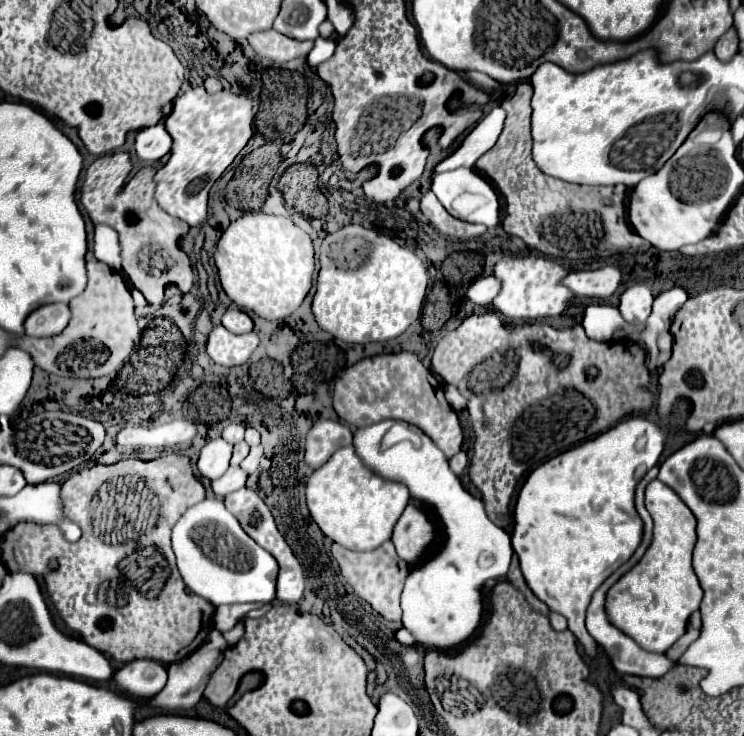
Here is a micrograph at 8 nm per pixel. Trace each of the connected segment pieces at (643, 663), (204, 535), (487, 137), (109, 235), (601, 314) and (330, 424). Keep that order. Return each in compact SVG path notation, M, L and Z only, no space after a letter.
M628 563L626 567L622 567L622 569L618 569L596 593L594 593L594 601L590 603L590 607L588 607L588 613L586 613L586 629L588 629L588 633L594 637L594 641L600 645L600 647L604 647L604 651L606 651L606 655L610 657L610 661L612 661L612 667L620 673L620 675L638 675L638 677L662 677L670 667L674 667L674 663L672 661L668 661L668 657L664 657L664 655L654 655L654 653L650 653L650 651L644 651L642 647L638 647L636 645L636 641L634 639L630 639L626 633L622 633L618 627L614 627L612 623L610 623L610 619L608 619L608 615L606 615L606 609L604 609L604 599L606 599L606 591L610 589L610 585L618 579L618 577L622 577L628 569L632 567L632 563Z
M204 499L180 517L172 531L172 549L186 587L214 607L272 603L276 599L276 579L280 571L276 559L244 533L220 499Z
M494 109L490 111L490 115L486 115L464 139L464 143L458 147L458 151L454 151L454 155L446 157L444 161L440 161L436 165L436 173L442 171L450 171L450 169L458 169L458 167L474 167L474 163L494 147L494 143L498 141L498 125L494 129Z
M96 223L94 227L94 255L98 261L106 263L108 267L122 271L122 255L120 255L120 241L118 231L110 225Z
M588 305L584 311L582 327L594 341L612 341L618 329L624 331L626 339L630 339L634 333L640 333L644 329L644 325L632 325L624 321L620 311L610 305Z
M318 421L306 435L306 463L318 469L344 445L352 445L352 433L346 425L338 421Z

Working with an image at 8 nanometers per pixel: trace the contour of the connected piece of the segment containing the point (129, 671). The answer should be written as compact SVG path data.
M130 661L116 669L114 683L132 697L154 697L166 685L166 667L158 661Z

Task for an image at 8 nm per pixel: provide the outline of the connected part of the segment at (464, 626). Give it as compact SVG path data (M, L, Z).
M380 421L372 427L362 427L354 431L354 447L358 457L378 475L400 481L410 489L414 499L420 499L428 505L434 505L446 529L446 543L442 551L414 569L402 591L402 625L414 635L416 645L434 651L454 649L476 633L482 621L482 587L488 579L502 579L508 573L512 559L510 535L494 525L486 511L484 503L472 497L454 475L448 465L446 455L422 435L422 447L404 447L398 443L392 449L380 449L382 437L392 427L392 421Z

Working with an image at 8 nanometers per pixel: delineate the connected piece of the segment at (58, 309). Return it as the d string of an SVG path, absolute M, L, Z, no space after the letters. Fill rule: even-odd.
M44 305L28 315L24 321L26 335L30 337L54 337L62 333L70 323L70 307L68 305Z

